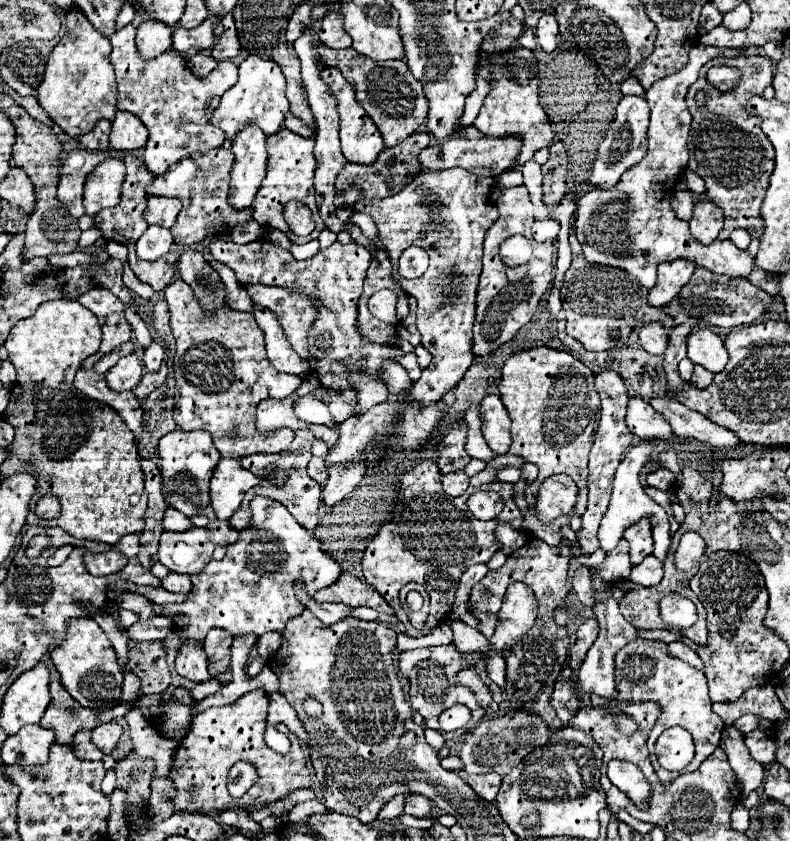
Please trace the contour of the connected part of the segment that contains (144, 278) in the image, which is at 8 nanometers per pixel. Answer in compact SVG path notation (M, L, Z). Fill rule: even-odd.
M129 252L129 266L131 266L131 270L135 272L135 276L141 282L149 284L155 292L159 292L167 284L171 284L171 278L175 274L175 264L177 264L177 256L173 252L171 254L165 254L157 262L139 260L139 256L135 252ZM167 256L173 256L173 258L167 258Z

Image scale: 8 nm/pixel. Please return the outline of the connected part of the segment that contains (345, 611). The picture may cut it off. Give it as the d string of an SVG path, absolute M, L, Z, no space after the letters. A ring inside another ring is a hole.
M295 584L295 590L297 590L297 596L303 600L303 604L327 626L331 624L337 624L339 620L345 620L345 618L351 618L351 608L345 606L345 604L315 604L313 598L309 598L303 590L301 584Z

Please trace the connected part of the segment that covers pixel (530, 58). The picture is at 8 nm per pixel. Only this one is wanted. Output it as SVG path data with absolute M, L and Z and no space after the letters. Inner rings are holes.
M513 46L505 52L497 52L489 56L493 64L491 92L485 98L479 116L475 118L475 128L487 136L503 138L503 136L521 136L523 145L516 164L525 164L533 158L533 154L551 142L555 120L547 116L547 110L539 104L539 76L535 70L535 56L531 50L521 46ZM505 64L505 66L503 66Z

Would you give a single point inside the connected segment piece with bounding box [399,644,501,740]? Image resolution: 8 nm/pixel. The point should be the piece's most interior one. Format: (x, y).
(431, 671)

